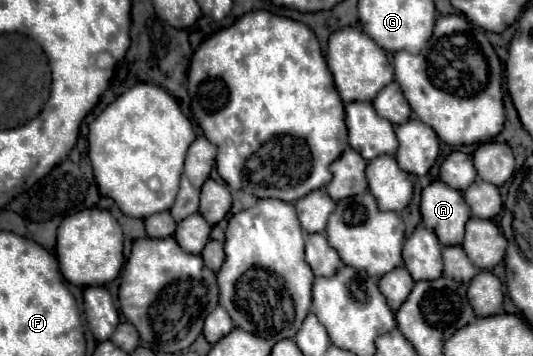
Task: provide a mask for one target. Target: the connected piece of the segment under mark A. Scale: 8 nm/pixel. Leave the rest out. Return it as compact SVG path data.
M442 181L430 183L422 191L420 213L424 225L436 233L442 245L460 245L464 237L464 225L470 219L470 207L462 199L462 193L450 189Z

